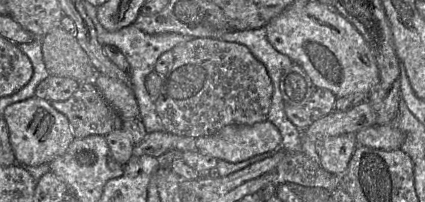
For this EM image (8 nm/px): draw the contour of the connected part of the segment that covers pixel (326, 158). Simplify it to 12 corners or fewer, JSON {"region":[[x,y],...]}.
{"region":[[356,133],[323,141],[320,164],[342,176],[357,147]]}

